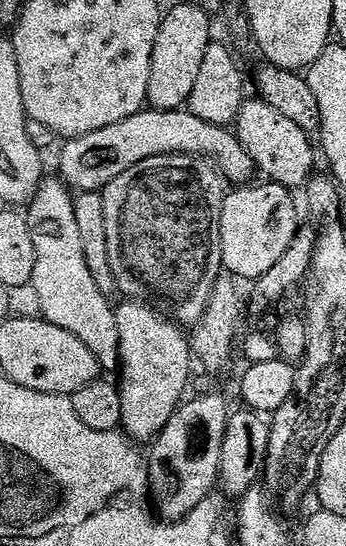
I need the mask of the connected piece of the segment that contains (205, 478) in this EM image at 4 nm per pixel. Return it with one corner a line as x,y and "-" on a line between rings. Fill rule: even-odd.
214,392
192,397
192,402
180,405
165,428
154,439
149,450
149,474
159,487
154,487
153,502
159,505
158,513
167,522
188,518
220,485
222,445
226,440
229,409
227,402
-
155,446
155,447
154,447
-
163,514
164,515
163,515

